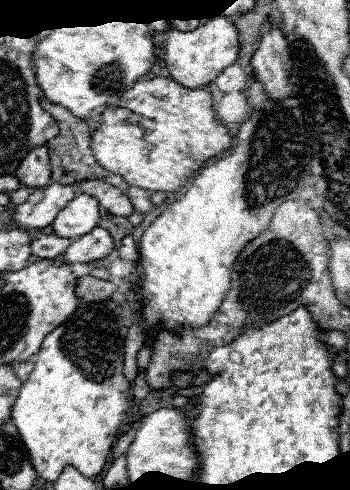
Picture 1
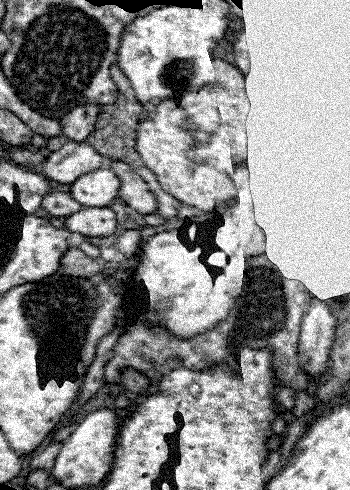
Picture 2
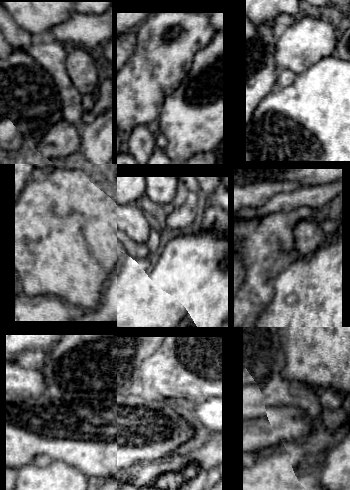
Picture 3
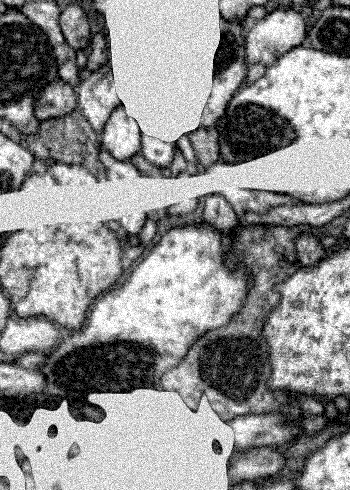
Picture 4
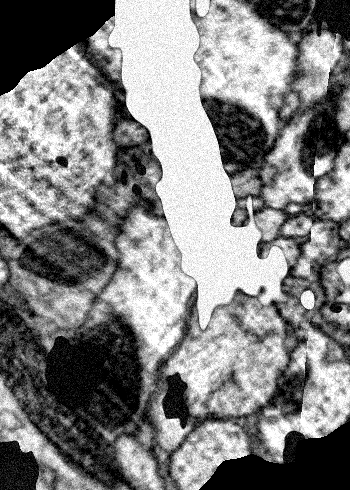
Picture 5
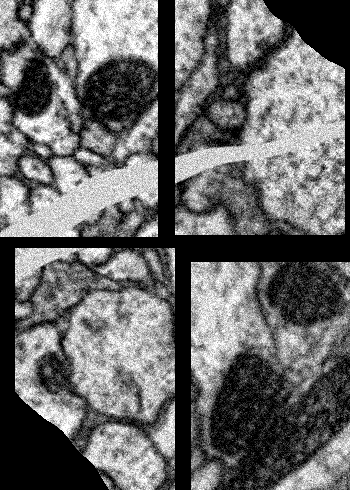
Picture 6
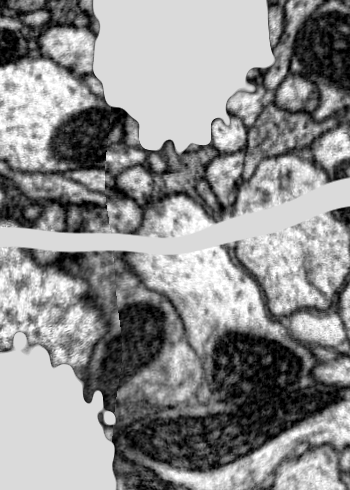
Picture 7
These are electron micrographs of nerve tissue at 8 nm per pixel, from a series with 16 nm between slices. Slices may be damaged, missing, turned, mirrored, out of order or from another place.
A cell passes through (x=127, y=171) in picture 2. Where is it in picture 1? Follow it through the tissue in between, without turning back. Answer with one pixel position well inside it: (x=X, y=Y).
(x=109, y=198)

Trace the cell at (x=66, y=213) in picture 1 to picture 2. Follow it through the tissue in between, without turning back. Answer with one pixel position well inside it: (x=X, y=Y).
(x=99, y=187)

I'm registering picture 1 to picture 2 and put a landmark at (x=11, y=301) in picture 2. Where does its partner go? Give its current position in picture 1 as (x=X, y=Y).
(x=49, y=350)

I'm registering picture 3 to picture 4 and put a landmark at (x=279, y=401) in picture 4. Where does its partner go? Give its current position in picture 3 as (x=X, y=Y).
(x=296, y=394)

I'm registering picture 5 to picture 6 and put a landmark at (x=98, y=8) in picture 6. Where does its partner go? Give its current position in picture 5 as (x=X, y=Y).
(x=264, y=52)

